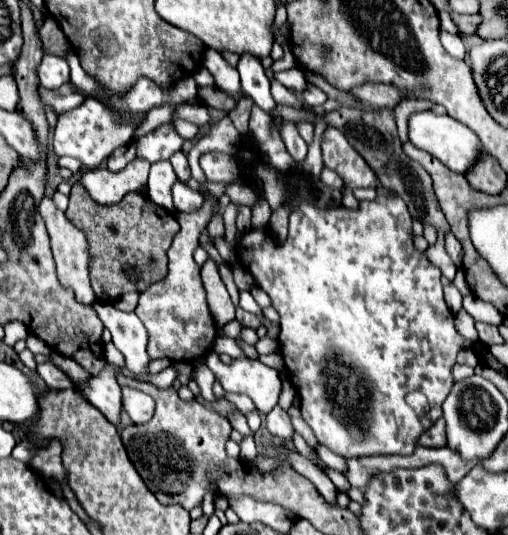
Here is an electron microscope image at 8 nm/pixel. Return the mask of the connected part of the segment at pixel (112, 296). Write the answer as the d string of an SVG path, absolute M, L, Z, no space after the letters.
M74 182L66 218L80 228L92 250L92 288L96 300L118 300L126 292L144 292L150 284L168 274L168 248L180 230L172 212L152 204L148 196L138 192L124 196L118 204L102 206L90 198L82 182Z

